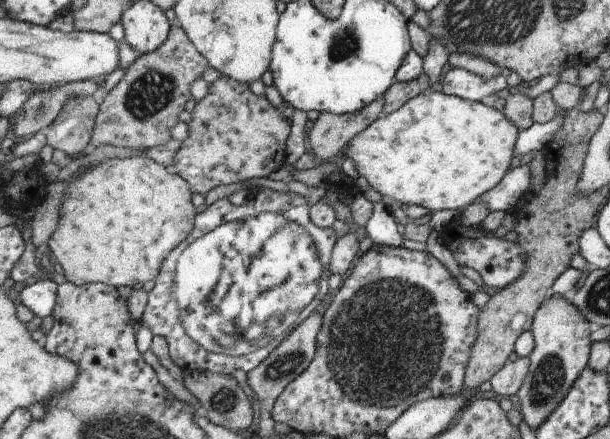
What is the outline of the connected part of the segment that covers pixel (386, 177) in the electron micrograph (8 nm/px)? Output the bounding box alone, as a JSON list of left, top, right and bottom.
[338,88,518,213]

